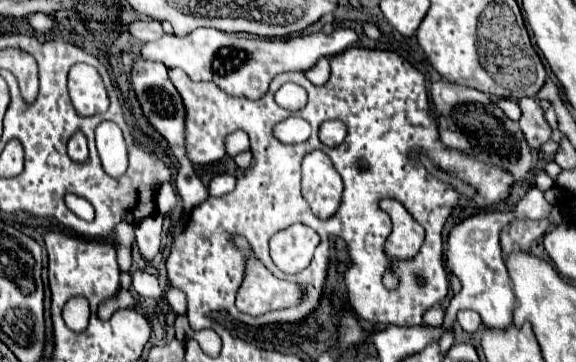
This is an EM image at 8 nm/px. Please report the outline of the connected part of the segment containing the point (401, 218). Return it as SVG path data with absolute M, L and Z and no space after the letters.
M382 199L378 205L392 217L394 225L386 241L384 253L388 253L392 259L412 259L424 243L424 229L412 219L412 215L398 201Z

